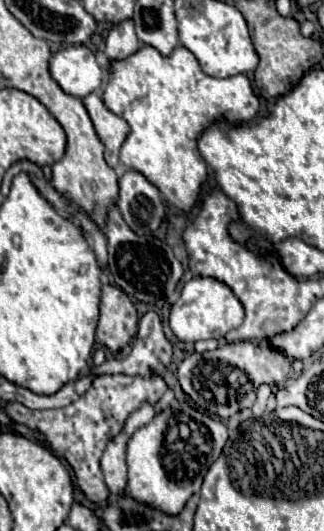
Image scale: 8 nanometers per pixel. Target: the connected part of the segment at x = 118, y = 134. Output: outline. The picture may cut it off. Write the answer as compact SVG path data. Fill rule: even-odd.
M89 93L87 97L83 97L83 105L89 111L89 117L95 125L95 131L101 139L101 143L105 145L105 159L107 165L113 169L119 169L119 149L129 133L129 125L127 121L123 121L119 115L111 113L105 105L103 99L99 97L99 93Z

